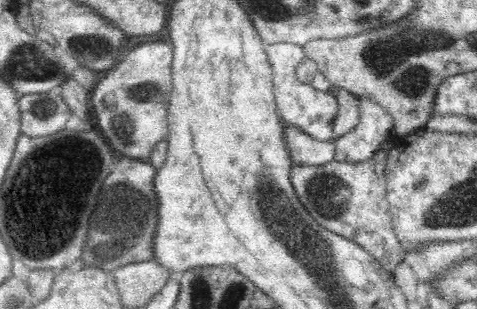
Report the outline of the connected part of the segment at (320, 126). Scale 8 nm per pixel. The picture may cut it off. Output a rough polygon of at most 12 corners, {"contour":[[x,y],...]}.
{"contour":[[291,43],[264,46],[277,111],[318,141],[329,141],[339,106],[334,90],[296,78],[305,54]]}

